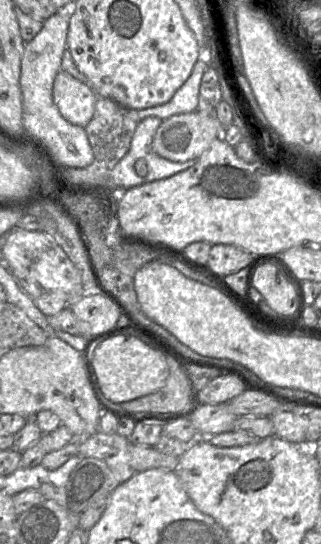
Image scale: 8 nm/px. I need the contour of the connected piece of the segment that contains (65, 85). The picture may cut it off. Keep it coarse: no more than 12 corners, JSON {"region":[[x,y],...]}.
{"region":[[60,70],[53,101],[62,117],[85,128],[97,95]]}

